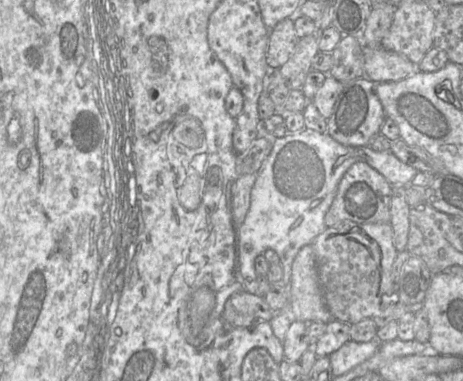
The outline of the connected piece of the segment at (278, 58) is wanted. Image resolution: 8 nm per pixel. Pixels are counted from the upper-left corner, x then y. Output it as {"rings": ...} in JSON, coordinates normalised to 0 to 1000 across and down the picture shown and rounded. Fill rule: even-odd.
{"rings":[[[616,47],[598,60],[581,92],[579,173],[594,181],[611,173],[633,142],[646,102],[631,47]]]}

